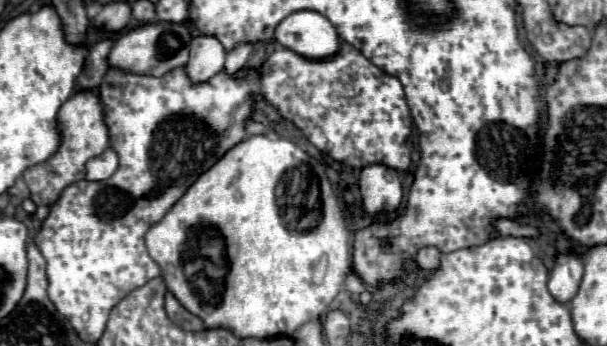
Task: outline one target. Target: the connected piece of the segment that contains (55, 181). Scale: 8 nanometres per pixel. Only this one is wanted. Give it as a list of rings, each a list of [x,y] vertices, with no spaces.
[[[76,91],[60,107],[56,121],[58,121],[58,131],[62,135],[62,143],[58,151],[44,163],[32,165],[30,169],[24,171],[24,181],[30,187],[30,199],[36,205],[52,205],[68,185],[84,179],[86,161],[90,161],[90,157],[102,155],[110,147],[110,137],[102,121],[102,105],[96,91]]]

